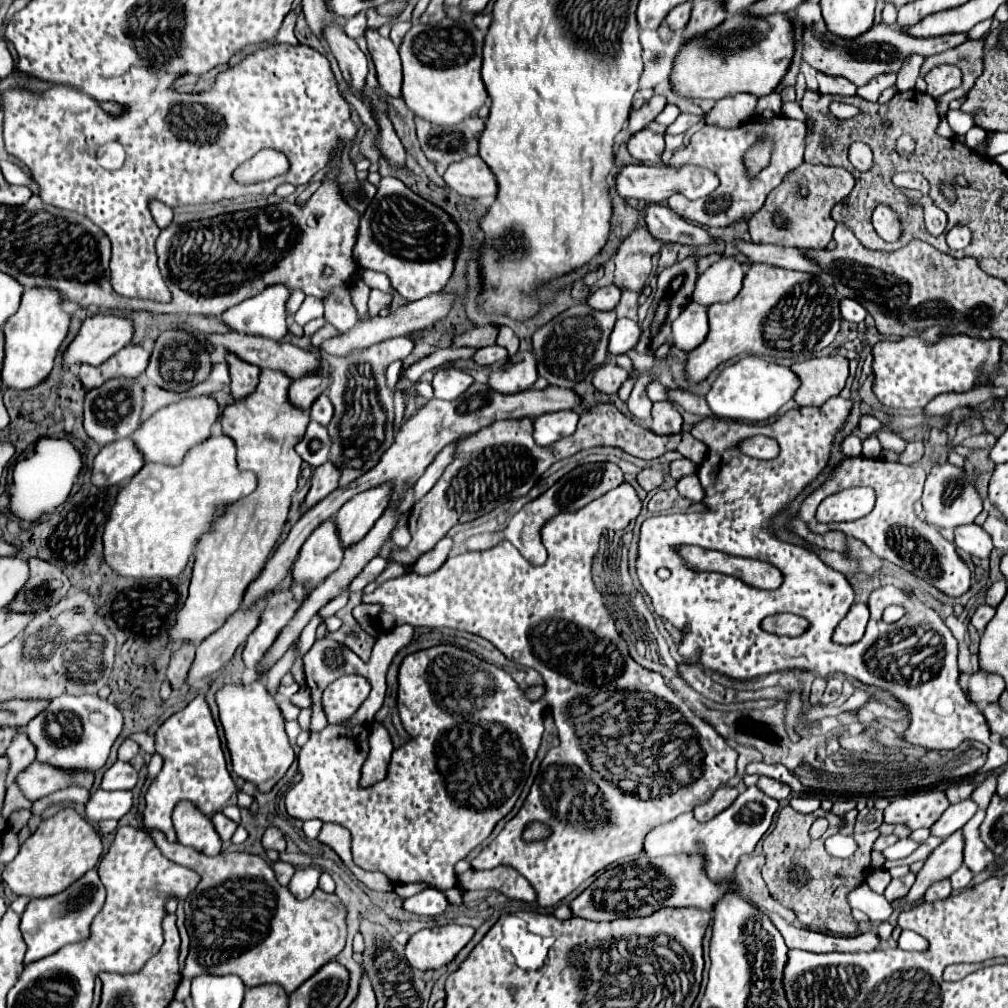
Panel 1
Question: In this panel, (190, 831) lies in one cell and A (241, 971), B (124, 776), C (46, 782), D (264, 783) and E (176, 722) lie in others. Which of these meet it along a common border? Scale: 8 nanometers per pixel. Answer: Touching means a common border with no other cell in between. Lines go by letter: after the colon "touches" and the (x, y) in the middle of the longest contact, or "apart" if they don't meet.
A: touches (199, 850)
B: apart
C: apart
D: apart
E: touches (174, 807)

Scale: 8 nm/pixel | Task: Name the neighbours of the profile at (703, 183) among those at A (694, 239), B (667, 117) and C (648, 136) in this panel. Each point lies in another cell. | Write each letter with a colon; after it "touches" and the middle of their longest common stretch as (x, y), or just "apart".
A: touches (654, 202)
B: apart
C: touches (652, 164)

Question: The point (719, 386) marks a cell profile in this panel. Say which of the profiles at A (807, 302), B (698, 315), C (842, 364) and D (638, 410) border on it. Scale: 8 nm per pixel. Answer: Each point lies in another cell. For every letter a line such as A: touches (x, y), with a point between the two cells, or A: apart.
A: touches (758, 356)
B: apart
C: touches (798, 380)
D: apart

